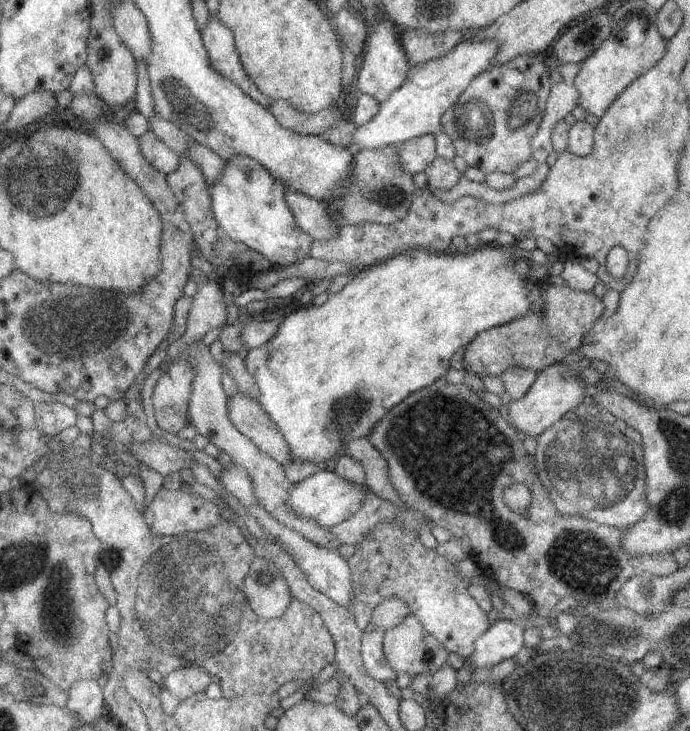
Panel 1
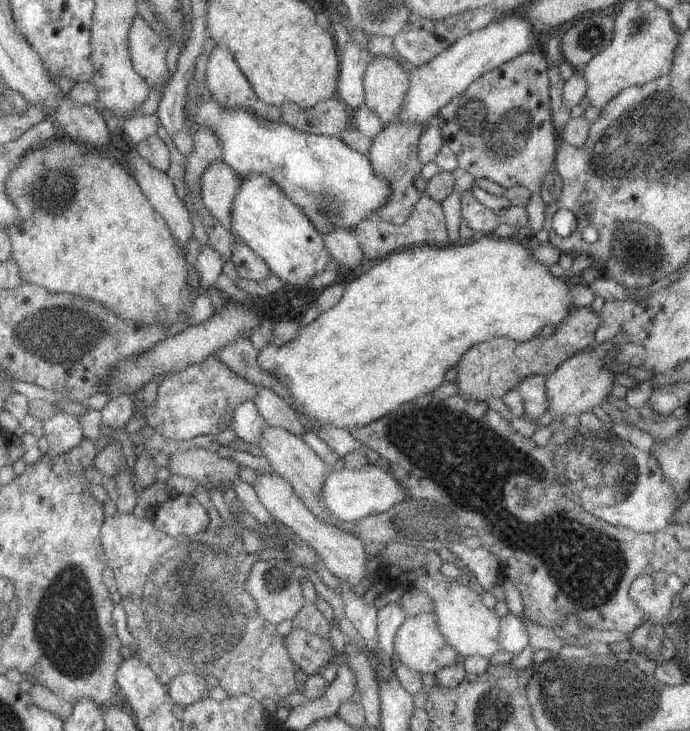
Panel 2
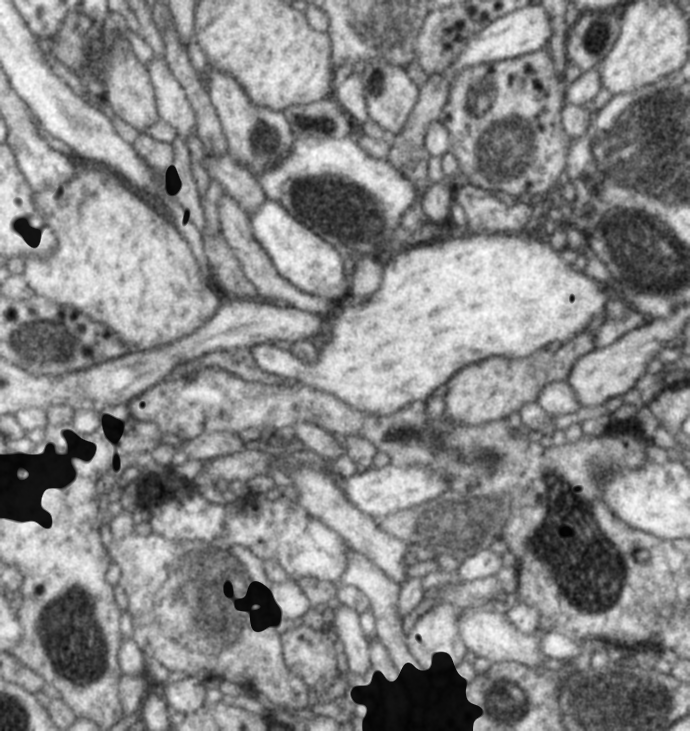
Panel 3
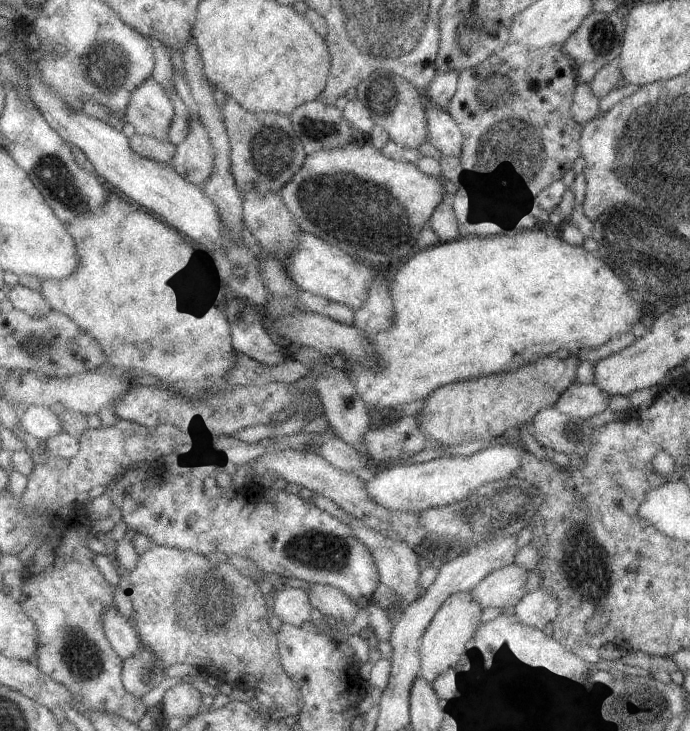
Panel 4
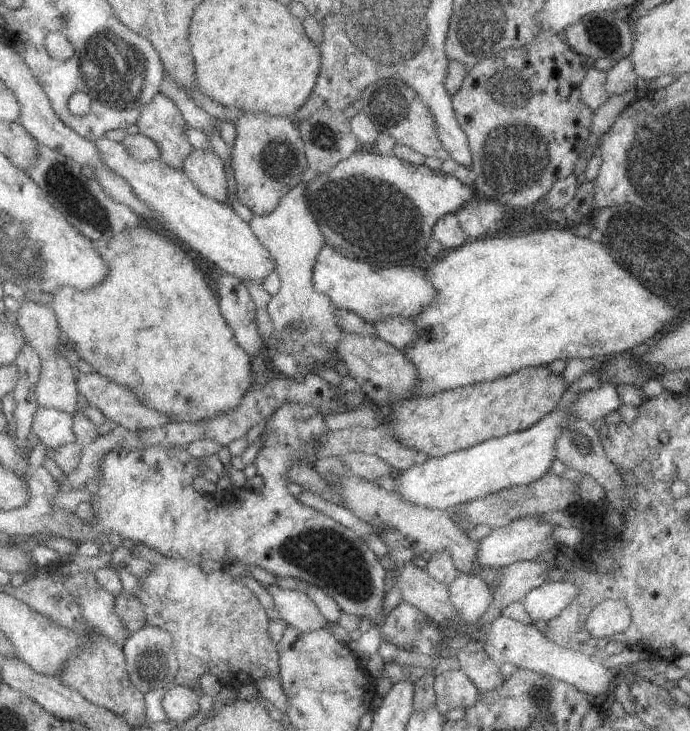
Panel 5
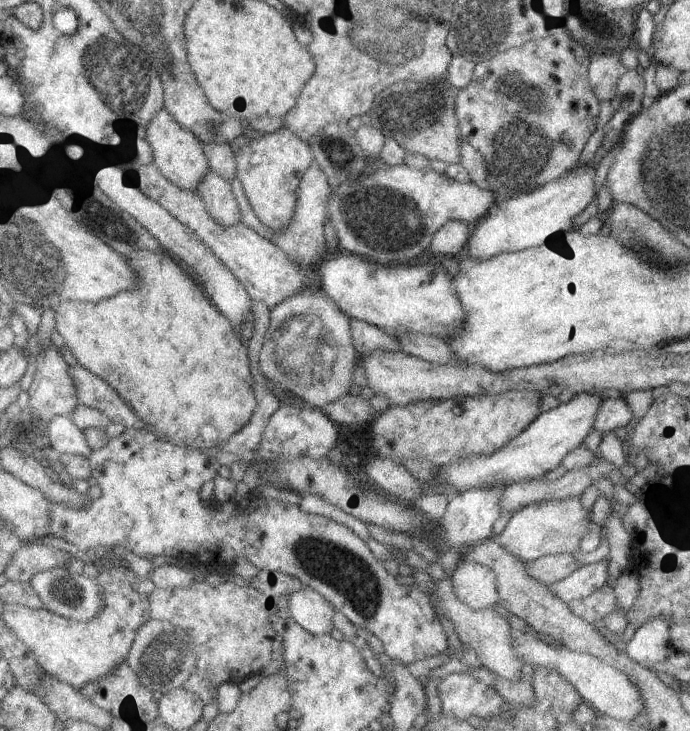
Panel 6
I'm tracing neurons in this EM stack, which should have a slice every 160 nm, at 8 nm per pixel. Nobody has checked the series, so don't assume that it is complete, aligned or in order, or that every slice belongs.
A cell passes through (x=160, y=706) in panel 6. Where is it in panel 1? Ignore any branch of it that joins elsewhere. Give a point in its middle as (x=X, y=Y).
(x=185, y=682)

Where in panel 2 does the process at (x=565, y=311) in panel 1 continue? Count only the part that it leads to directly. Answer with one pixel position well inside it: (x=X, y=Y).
(x=493, y=368)

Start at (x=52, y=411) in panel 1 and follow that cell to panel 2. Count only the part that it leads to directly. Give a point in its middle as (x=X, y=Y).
(x=65, y=432)

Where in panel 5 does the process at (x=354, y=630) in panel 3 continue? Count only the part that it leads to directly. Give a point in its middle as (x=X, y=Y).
(x=329, y=608)

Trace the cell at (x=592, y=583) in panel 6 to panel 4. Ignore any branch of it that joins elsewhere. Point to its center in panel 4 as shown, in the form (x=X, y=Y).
(x=539, y=609)

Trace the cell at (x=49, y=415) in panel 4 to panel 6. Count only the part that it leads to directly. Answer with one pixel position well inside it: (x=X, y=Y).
(x=66, y=438)

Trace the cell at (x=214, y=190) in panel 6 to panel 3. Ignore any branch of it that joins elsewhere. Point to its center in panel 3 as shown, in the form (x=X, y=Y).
(x=173, y=104)

